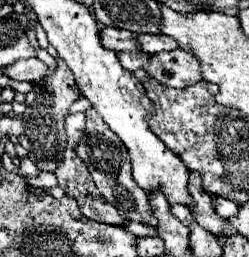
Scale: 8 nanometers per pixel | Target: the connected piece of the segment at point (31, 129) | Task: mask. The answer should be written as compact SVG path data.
M58 59L58 69L48 71L48 75L38 83L38 87L26 95L24 121L28 123L26 123L24 135L18 141L28 151L28 157L38 165L40 171L56 171L58 163L62 161L62 155L68 143L64 119L68 115L68 107L72 105L72 101L78 99L78 95L80 91L74 83L74 77L62 59Z

